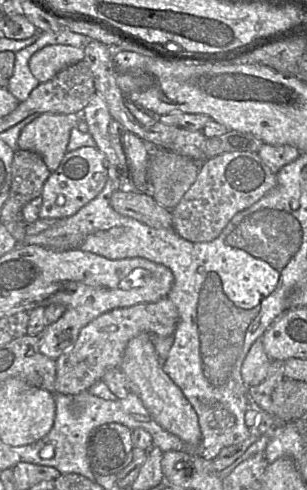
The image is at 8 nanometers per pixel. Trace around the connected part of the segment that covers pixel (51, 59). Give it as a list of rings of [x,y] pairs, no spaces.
[[[47,45],[31,56],[29,68],[36,79],[43,83],[51,80],[65,67],[82,61],[84,55],[84,48],[81,47]]]

